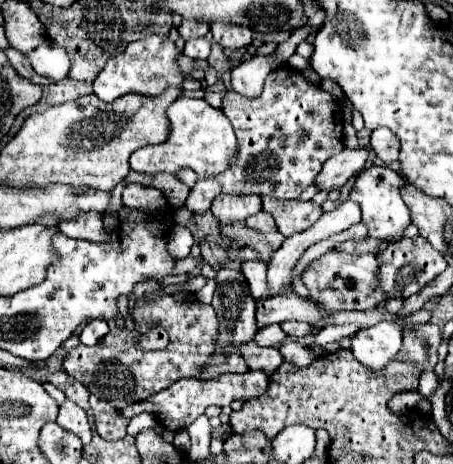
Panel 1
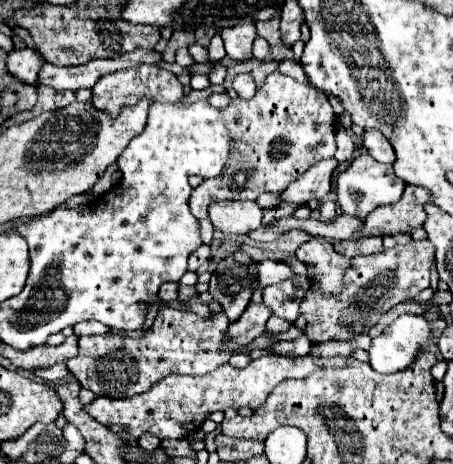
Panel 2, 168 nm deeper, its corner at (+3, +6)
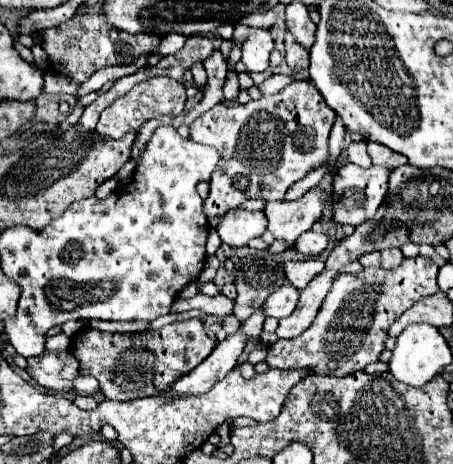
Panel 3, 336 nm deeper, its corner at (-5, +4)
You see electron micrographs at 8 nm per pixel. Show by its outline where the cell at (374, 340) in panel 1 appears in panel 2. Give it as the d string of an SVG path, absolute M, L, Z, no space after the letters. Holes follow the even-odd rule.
M400 316L380 336L374 338L370 364L380 374L406 370L422 348L430 342L430 324L424 316Z

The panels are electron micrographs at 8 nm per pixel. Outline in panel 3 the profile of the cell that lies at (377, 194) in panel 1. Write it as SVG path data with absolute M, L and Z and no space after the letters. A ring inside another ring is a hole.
M352 162L340 166L334 176L334 222L358 226L364 220L370 220L380 208L384 196L388 194L390 174L392 174L392 168L384 168L384 166L362 168Z

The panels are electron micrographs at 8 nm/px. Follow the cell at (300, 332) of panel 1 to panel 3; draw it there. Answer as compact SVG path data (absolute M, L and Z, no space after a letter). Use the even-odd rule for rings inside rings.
M284 284L266 298L264 312L266 312L266 316L274 316L278 320L286 318L294 312L294 308L298 304L298 298L300 298L300 290L290 286L290 284Z

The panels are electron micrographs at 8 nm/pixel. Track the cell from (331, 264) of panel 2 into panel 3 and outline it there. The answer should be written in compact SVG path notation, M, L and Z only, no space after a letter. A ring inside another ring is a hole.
M308 230L308 232L304 232L304 234L296 240L294 246L296 246L296 250L302 252L306 258L316 258L316 256L320 256L320 254L326 250L328 240L326 240L322 234L318 234L318 232L314 232L314 230Z

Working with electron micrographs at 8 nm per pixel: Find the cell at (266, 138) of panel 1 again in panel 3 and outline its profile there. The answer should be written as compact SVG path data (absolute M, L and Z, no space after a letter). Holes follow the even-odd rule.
M296 80L282 88L278 94L262 96L260 100L250 100L248 104L216 104L206 114L196 118L190 124L190 138L200 144L210 144L222 152L222 160L210 180L210 194L204 200L206 218L220 218L228 210L238 208L250 198L262 198L266 202L284 200L292 184L304 180L312 170L328 162L328 136L334 118L336 114L332 112L332 108L328 108L328 104L310 80Z

